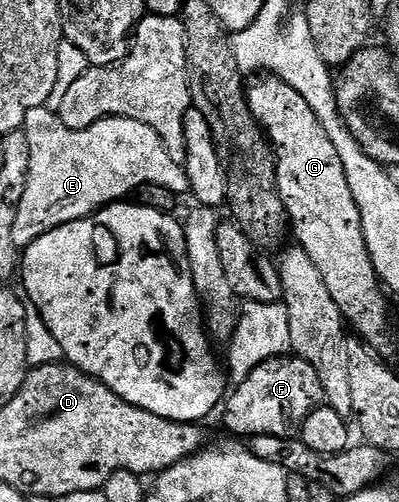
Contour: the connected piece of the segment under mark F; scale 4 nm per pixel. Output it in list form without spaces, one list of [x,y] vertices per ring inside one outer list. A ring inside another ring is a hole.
[[[286,353],[278,355],[275,359],[269,359],[263,365],[256,367],[243,382],[236,384],[228,392],[223,403],[225,427],[231,434],[245,435],[244,437],[270,435],[271,437],[291,439],[300,432],[303,421],[307,421],[307,417],[311,417],[313,410],[324,403],[323,381],[319,381],[319,373],[315,373],[315,365]]]

